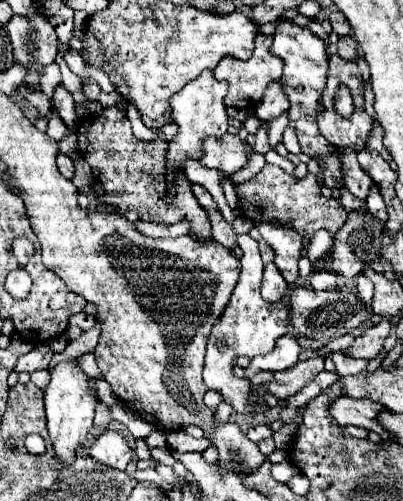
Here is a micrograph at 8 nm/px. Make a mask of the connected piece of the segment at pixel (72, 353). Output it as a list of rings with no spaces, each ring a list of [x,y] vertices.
[[[97,321],[89,331],[85,331],[79,339],[71,341],[61,353],[55,353],[53,355],[49,368],[53,368],[57,363],[61,361],[69,361],[69,359],[75,359],[83,353],[89,353],[95,349],[97,345],[97,339],[99,339],[99,333],[101,333],[101,321]]]

